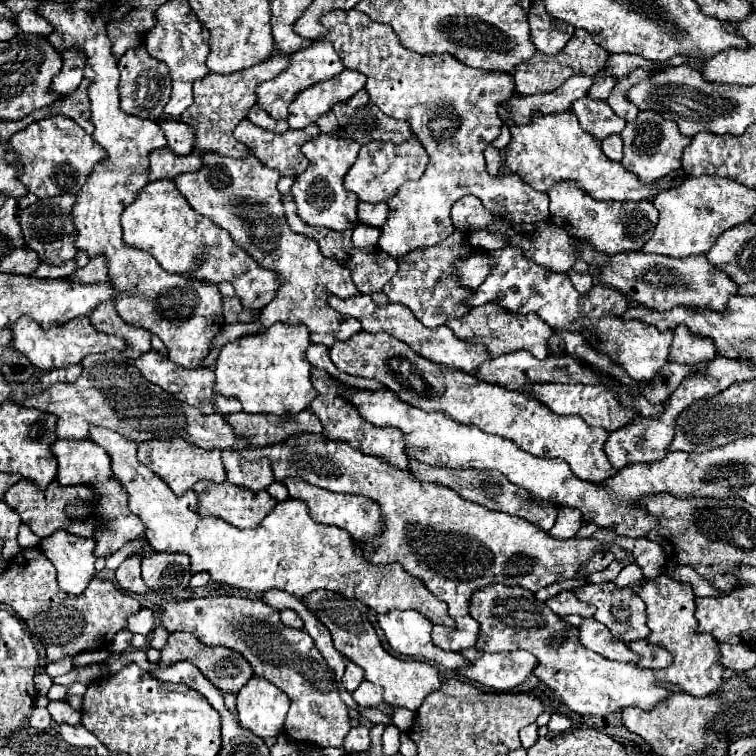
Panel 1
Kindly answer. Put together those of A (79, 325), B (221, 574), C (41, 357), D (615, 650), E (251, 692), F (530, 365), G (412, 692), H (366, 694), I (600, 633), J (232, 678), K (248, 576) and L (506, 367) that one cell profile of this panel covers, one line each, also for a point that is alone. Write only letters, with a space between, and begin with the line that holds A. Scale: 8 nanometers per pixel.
A C
B K
D I
E
F L
G
H
J

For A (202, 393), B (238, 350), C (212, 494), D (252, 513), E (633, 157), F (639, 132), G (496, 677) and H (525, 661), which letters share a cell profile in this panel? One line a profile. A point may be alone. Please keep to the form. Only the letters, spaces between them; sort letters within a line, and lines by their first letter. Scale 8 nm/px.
A
B
C D
E F
G H

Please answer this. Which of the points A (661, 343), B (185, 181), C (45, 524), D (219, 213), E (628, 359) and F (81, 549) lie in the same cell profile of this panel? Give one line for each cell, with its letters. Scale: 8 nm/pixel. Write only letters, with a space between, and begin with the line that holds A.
A E
B D
C
F

